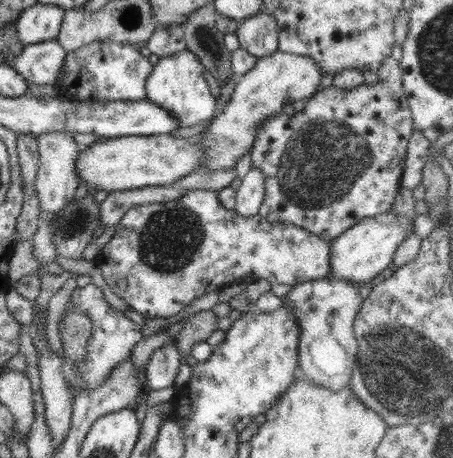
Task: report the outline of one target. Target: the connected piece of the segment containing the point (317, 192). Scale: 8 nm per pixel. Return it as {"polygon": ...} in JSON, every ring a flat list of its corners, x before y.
{"polygon":[[390,56,384,58,384,61,380,64,376,75,369,76,367,82,352,90,346,91,331,86,308,98,307,105,304,106,303,110,294,114,284,112,273,114,270,118,261,122,261,127,257,130,256,140,252,142,252,149,249,153,252,158,252,166,261,168,261,171,265,174,263,203,268,206,271,212,278,214,280,221,292,223,294,226,312,231,312,234,318,234,320,238,331,241,333,238,340,236,346,229,352,228,360,220,390,211,390,206,394,204,394,198,401,188,401,178,407,158,408,138,416,130,416,124,413,121,407,96,404,95,402,69,399,62]]}

